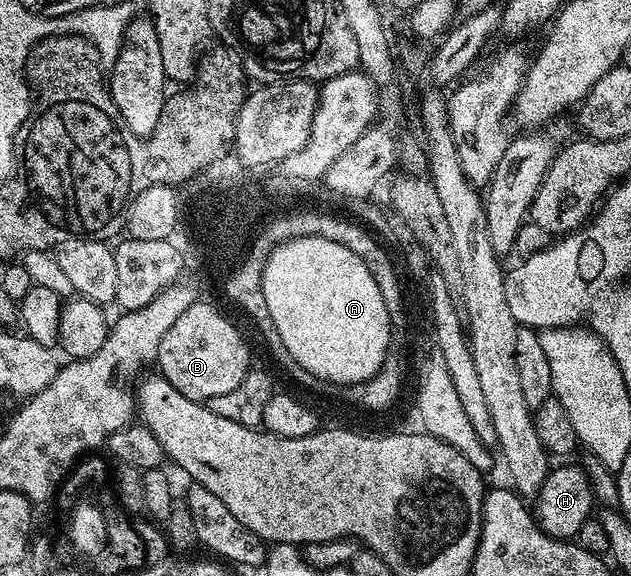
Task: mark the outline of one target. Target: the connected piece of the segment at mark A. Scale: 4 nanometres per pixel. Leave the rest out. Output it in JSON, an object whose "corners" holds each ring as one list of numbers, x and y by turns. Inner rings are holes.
{"corners":[[295,237,292,241,282,243,265,263,262,275,262,295,265,297,265,305,270,311,270,319,278,331,278,335,281,336,281,341,287,351,290,351,293,359,306,371,310,371,311,375,316,376,318,380,331,382,336,386,362,383,385,368,384,360,388,357,388,344,391,341,393,344,394,332,391,329,390,306,385,303,380,287,381,282,368,270,364,260,354,251,350,251,350,247,346,247,342,243,330,243,330,239,322,239,321,237]]}

